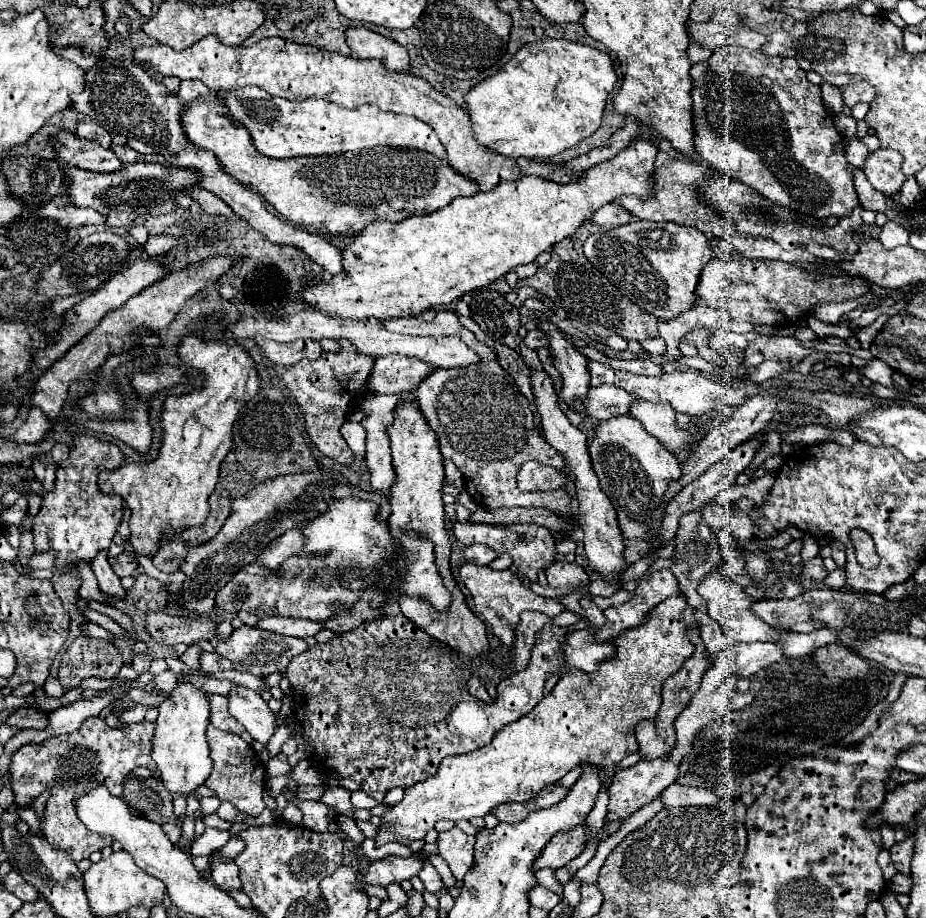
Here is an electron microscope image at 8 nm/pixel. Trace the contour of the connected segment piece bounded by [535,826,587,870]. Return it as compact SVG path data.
M585 826L573 828L571 832L559 832L543 848L539 860L535 860L535 870L539 868L561 868L569 860L577 858L585 848Z

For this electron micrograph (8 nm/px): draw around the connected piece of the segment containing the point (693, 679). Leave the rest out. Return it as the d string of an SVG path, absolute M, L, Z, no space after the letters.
M687 630L687 638L691 640L691 644L695 646L695 652L691 654L689 660L685 660L685 664L681 666L679 672L675 672L671 678L665 680L663 684L663 704L657 712L657 718L655 718L655 734L663 740L663 744L647 744L645 748L647 750L639 750L641 752L641 760L655 760L655 758L667 758L671 754L671 748L675 748L675 728L673 728L673 722L675 718L681 714L681 710L689 704L691 696L699 690L701 686L701 678L703 678L703 672L711 666L711 660L707 658L707 650L699 638L699 630Z

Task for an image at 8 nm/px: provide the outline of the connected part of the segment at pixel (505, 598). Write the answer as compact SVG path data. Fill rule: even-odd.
M465 562L459 570L461 580L465 582L467 590L473 594L473 604L475 604L475 612L491 624L493 634L503 640L507 646L513 644L513 630L519 622L519 614L523 610L539 610L543 614L549 616L557 616L561 612L561 604L557 604L555 600L547 600L539 594L535 594L531 588L523 586L523 582L511 572L511 570L493 570L489 566L479 566L479 564L471 564Z

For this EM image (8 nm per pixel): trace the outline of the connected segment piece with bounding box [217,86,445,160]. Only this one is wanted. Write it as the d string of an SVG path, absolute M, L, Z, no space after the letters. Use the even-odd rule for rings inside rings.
M255 86L237 88L235 92L217 92L217 96L229 108L231 118L235 118L235 122L243 124L249 130L253 146L263 156L295 158L295 156L359 152L363 148L373 148L373 146L395 146L395 148L425 150L437 156L439 160L445 160L445 148L435 136L433 128L411 116L383 112L375 106L361 106L355 110L347 110L343 106L319 98L309 98L297 104L285 98L275 98Z

